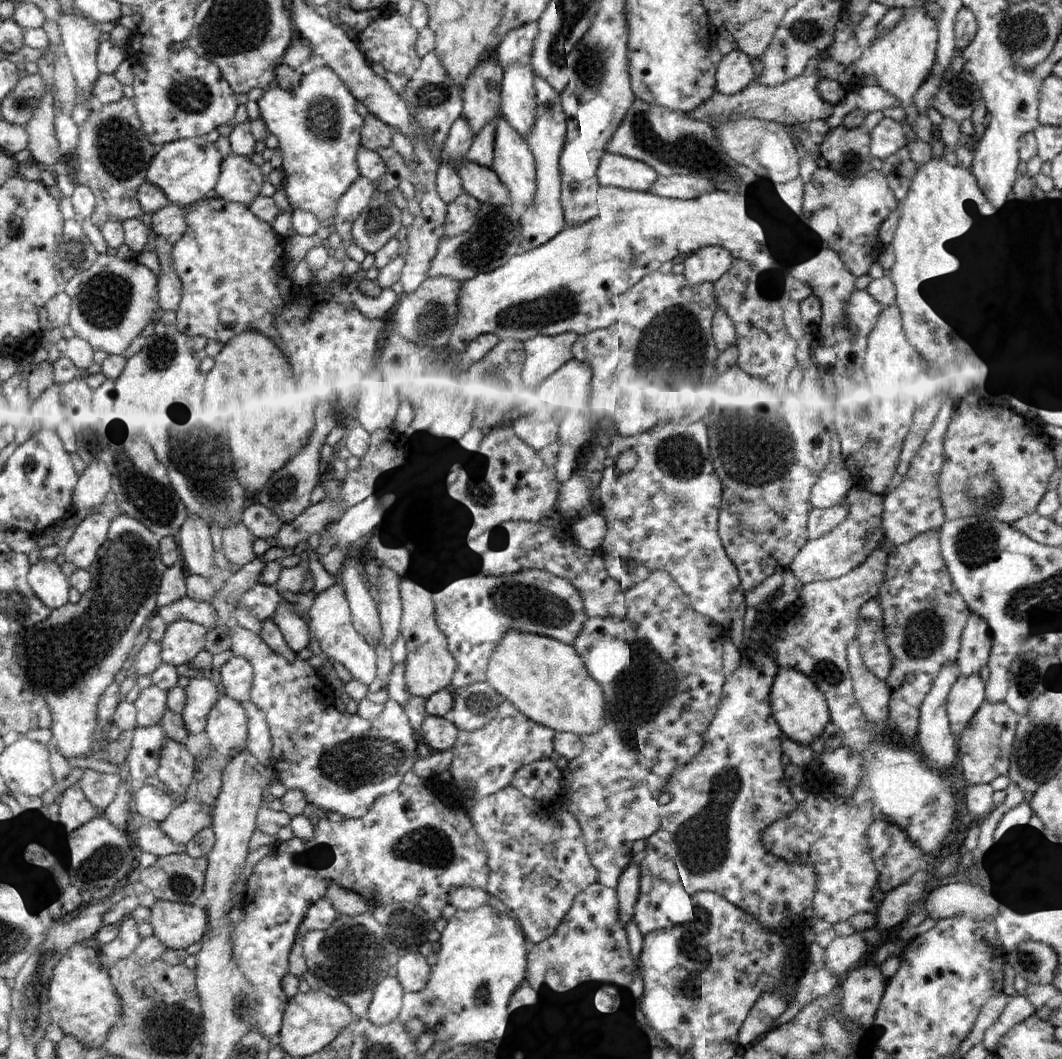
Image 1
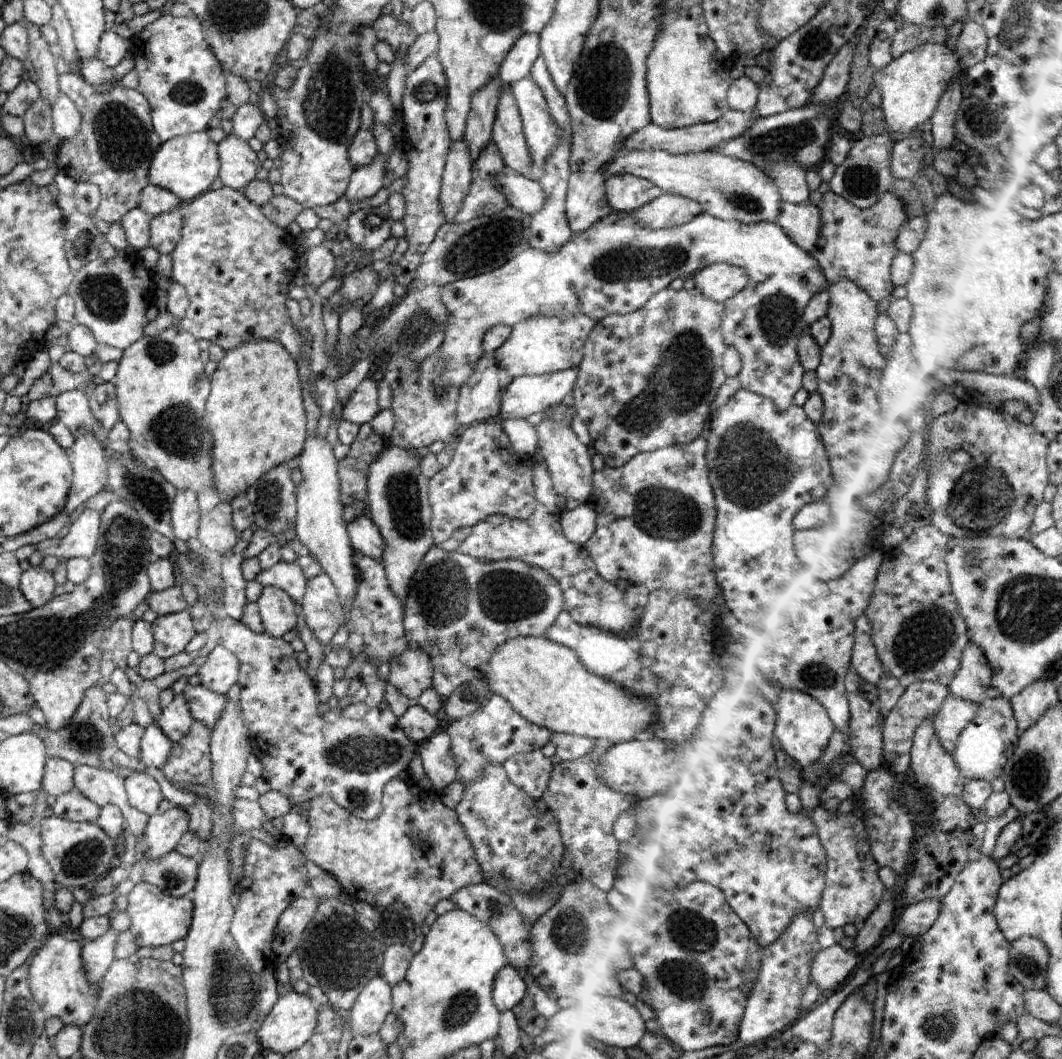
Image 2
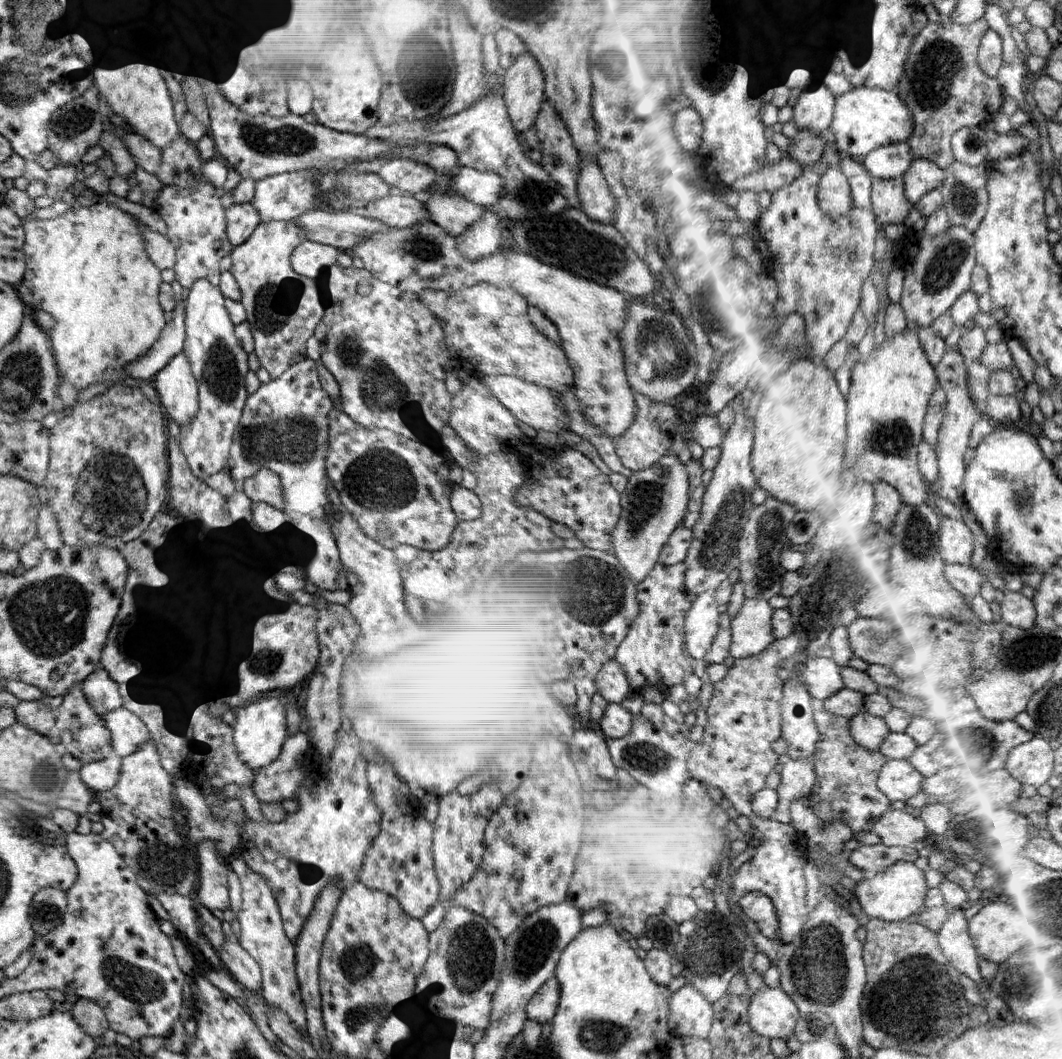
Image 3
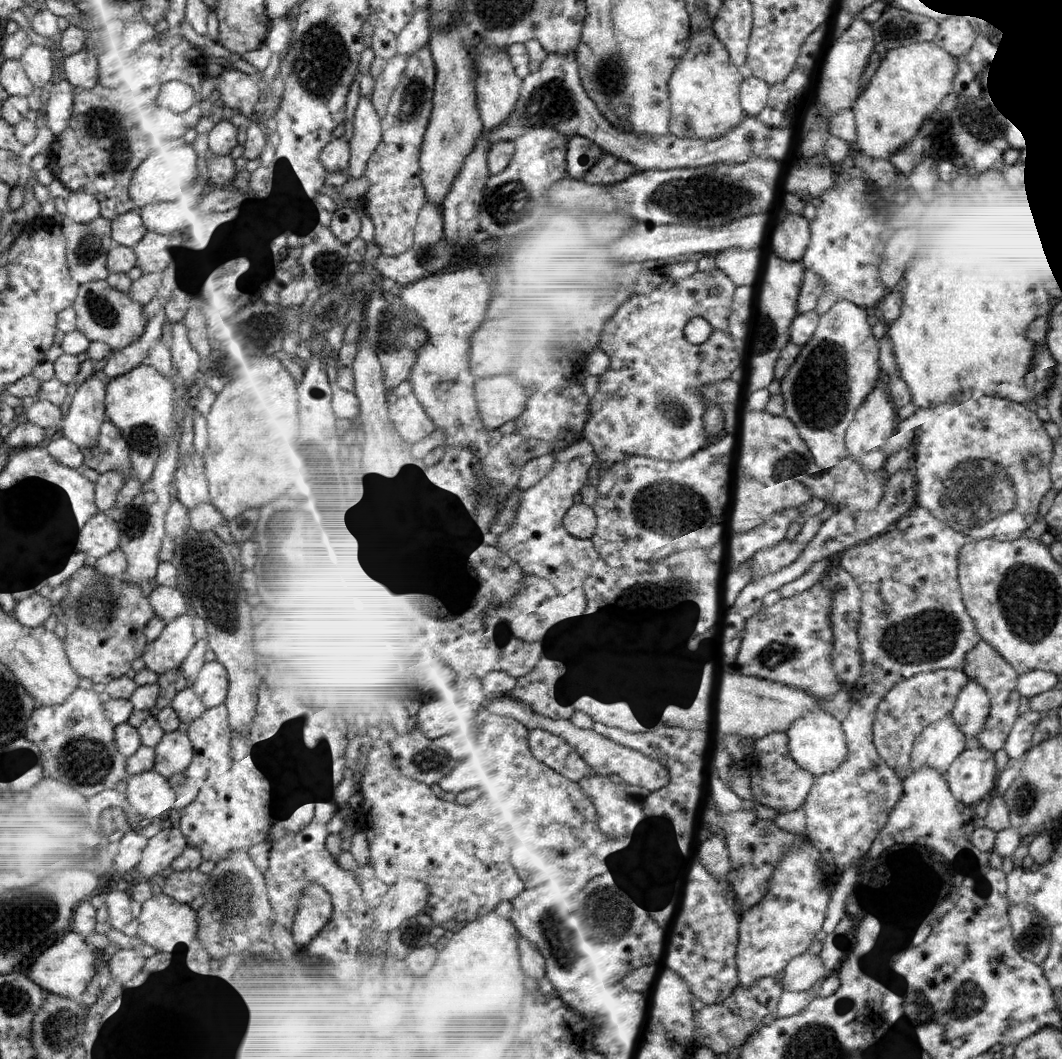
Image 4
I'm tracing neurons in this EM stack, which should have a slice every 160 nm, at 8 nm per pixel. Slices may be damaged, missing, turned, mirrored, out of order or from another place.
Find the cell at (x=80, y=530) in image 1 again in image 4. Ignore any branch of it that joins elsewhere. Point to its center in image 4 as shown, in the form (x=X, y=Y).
(x=102, y=537)

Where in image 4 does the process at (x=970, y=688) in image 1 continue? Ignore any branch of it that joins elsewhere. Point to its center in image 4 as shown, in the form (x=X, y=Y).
(x=940, y=743)

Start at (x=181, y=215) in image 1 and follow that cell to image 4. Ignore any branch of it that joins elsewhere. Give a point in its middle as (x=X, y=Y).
(x=154, y=253)

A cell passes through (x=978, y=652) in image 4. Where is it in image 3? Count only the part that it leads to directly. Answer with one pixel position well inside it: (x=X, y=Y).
(x=84, y=738)

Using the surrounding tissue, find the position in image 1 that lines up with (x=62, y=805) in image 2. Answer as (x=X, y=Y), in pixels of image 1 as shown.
(x=75, y=812)

